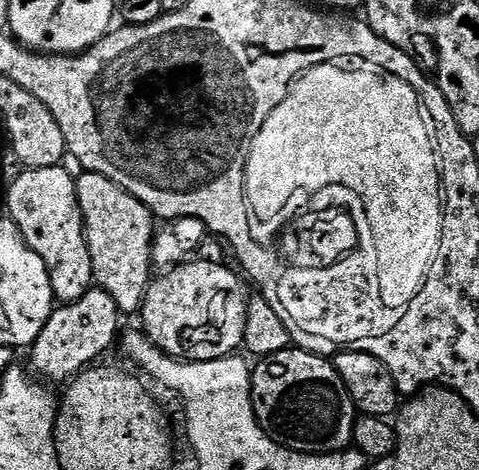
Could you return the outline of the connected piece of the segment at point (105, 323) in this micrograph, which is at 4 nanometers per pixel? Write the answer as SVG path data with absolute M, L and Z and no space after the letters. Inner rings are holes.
M93 288L81 296L81 300L73 300L56 305L52 310L45 328L41 328L41 336L31 343L31 366L32 375L51 382L63 382L82 374L88 369L111 345L116 345L121 334L121 315L117 304L113 302L113 296L109 292ZM40 374L40 376L38 375ZM43 377L43 378L42 378ZM51 381L51 382L50 382Z

